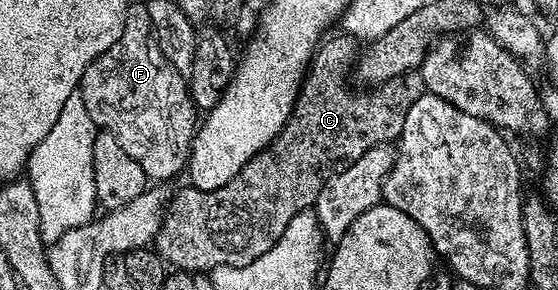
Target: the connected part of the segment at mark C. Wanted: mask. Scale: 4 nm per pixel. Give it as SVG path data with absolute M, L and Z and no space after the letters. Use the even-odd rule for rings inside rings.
M337 34L336 38L328 37L314 51L313 61L303 85L299 87L289 120L267 149L253 156L253 160L249 160L249 164L245 164L241 172L221 188L198 190L187 184L184 190L176 194L174 191L164 213L159 235L153 243L154 249L168 267L179 272L210 272L219 265L243 266L257 260L269 251L273 240L285 232L293 216L314 207L321 188L333 176L349 168L349 164L361 160L369 148L385 146L398 139L399 133L405 128L405 116L409 116L409 108L413 108L413 104L417 104L425 92L422 76L417 72L402 74L368 89L368 94L354 94L347 77L350 74L352 77L356 69L361 46L350 34Z

